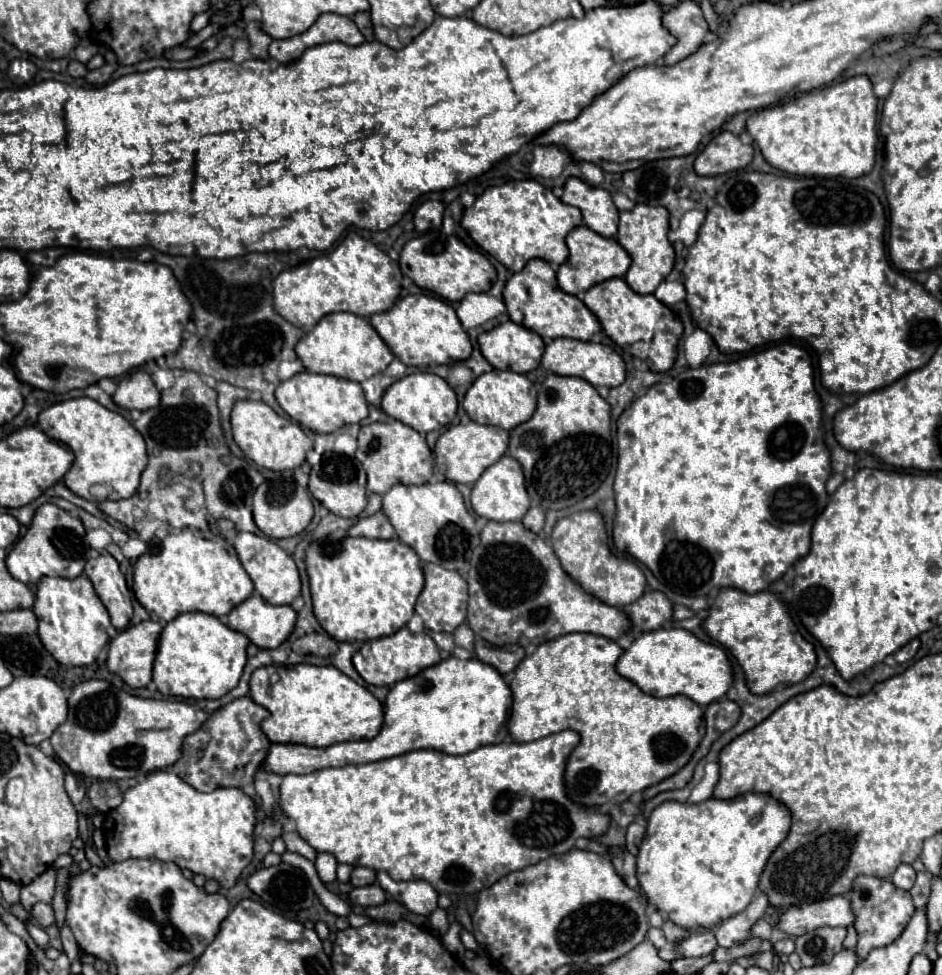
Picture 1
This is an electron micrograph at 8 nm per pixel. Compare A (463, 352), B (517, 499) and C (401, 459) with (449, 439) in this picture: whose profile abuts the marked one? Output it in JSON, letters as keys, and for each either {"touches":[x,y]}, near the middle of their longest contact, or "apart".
{"A":"apart","B":{"touches":[487,468]},"C":{"touches":[434,459]}}

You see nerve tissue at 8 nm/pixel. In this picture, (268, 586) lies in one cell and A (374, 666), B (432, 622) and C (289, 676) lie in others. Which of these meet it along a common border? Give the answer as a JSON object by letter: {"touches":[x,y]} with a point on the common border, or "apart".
{"A":"apart","B":"apart","C":"apart"}

